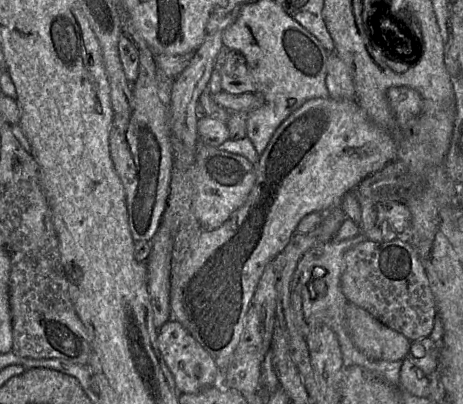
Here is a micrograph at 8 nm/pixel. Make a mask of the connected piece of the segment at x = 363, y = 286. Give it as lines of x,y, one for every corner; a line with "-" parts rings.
404,236
389,242
367,240
347,250
341,287
348,302
366,310
411,342
428,337
433,330
437,316
435,298
421,259

